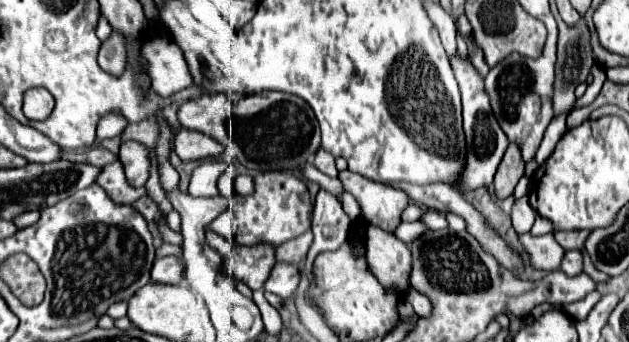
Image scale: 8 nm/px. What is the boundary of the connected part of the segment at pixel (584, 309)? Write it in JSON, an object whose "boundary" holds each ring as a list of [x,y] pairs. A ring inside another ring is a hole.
{"boundary":[[[592,291],[590,295],[586,295],[584,299],[576,301],[576,303],[570,303],[570,305],[564,305],[562,309],[574,317],[574,319],[586,319],[586,315],[590,313],[590,309],[600,301],[600,293],[598,291]]]}

